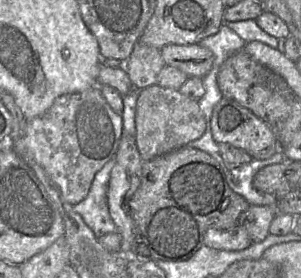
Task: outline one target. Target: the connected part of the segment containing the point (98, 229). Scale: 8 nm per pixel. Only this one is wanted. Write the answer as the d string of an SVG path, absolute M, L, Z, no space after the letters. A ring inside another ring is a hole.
M112 159L96 173L85 199L73 206L74 211L82 217L97 238L117 233L108 205L108 184L114 164Z

